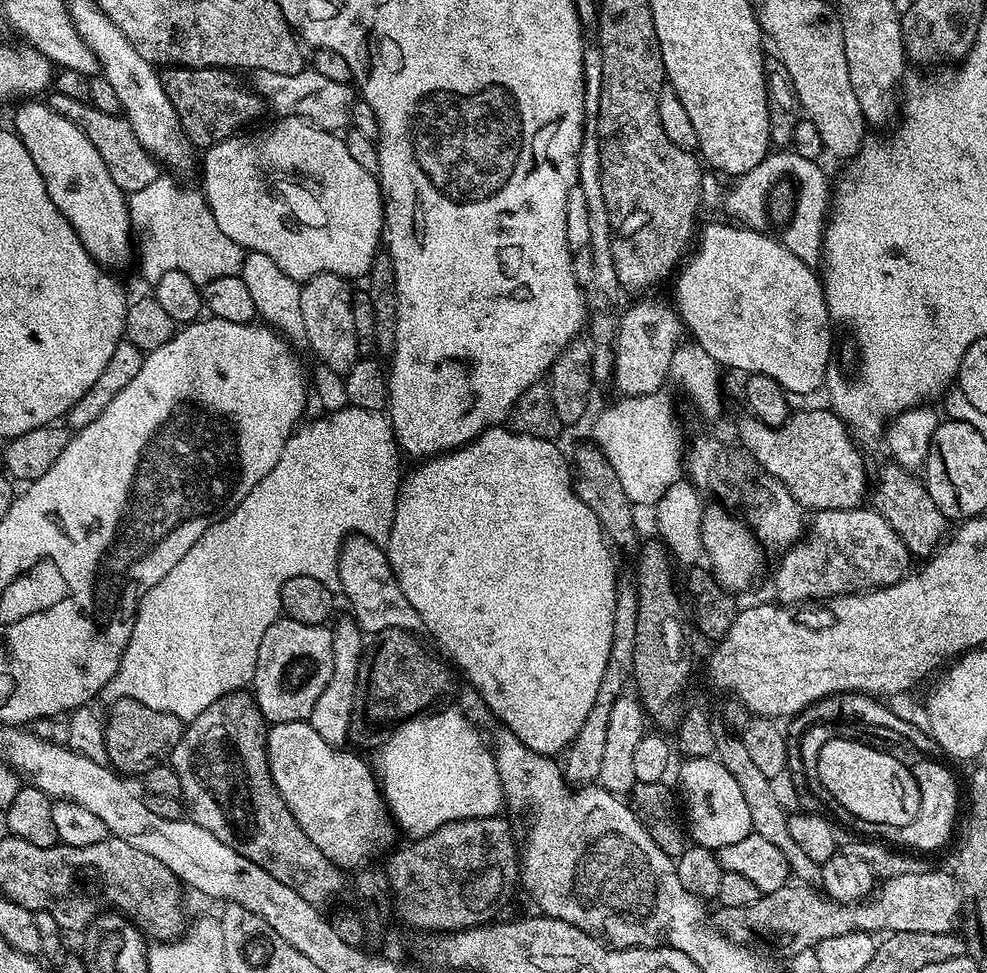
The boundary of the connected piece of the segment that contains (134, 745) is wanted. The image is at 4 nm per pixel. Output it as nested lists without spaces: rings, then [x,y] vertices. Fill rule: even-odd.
[[[121,696],[111,701],[112,709],[104,720],[106,734],[106,754],[108,764],[125,777],[142,774],[155,764],[165,763],[171,757],[174,746],[182,738],[186,724],[174,714],[166,714],[162,710],[150,710],[150,706],[142,706],[142,702],[134,702],[134,698]]]

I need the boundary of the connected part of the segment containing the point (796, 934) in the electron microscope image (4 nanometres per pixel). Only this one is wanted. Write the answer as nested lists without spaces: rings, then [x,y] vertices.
[[[951,871],[898,874],[887,877],[881,884],[884,885],[881,888],[879,885],[875,895],[859,904],[840,904],[815,887],[803,882],[789,882],[782,890],[763,893],[760,900],[750,906],[720,908],[717,916],[715,913],[714,923],[734,944],[752,946],[757,943],[755,940],[761,940],[784,956],[796,956],[807,948],[808,951],[815,949],[818,942],[838,938],[838,934],[847,932],[938,934],[957,927],[962,916],[962,893],[957,877]]]

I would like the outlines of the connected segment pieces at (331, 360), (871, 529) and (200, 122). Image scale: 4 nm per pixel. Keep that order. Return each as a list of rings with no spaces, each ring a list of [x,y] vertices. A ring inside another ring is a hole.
[[[319,272],[300,284],[302,319],[306,321],[304,340],[312,347],[313,354],[320,359],[323,367],[341,374],[349,372],[361,355],[352,309],[354,288],[348,284],[351,283],[345,277],[334,272]]]
[[[868,506],[815,513],[806,535],[783,553],[781,560],[783,561],[776,570],[772,584],[776,587],[775,599],[785,606],[796,606],[801,602],[828,602],[833,596],[885,588],[888,584],[897,584],[910,571],[910,553],[902,538],[890,526],[890,522],[886,522],[886,518],[882,518],[879,512]]]
[[[172,66],[162,76],[166,94],[176,108],[188,140],[200,150],[207,150],[252,126],[247,124],[254,123],[260,116],[260,108],[262,109],[262,101],[255,88],[245,81],[244,85],[234,73],[224,69],[227,67],[212,67],[216,68]]]

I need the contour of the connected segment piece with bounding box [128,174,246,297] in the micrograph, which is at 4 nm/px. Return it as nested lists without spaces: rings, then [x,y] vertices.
[[[161,174],[149,185],[128,196],[132,225],[137,231],[143,230],[145,233],[135,297],[151,295],[159,278],[167,271],[179,270],[203,286],[220,277],[239,275],[244,264],[246,250],[222,234],[203,191],[178,184],[170,176],[173,175]]]

